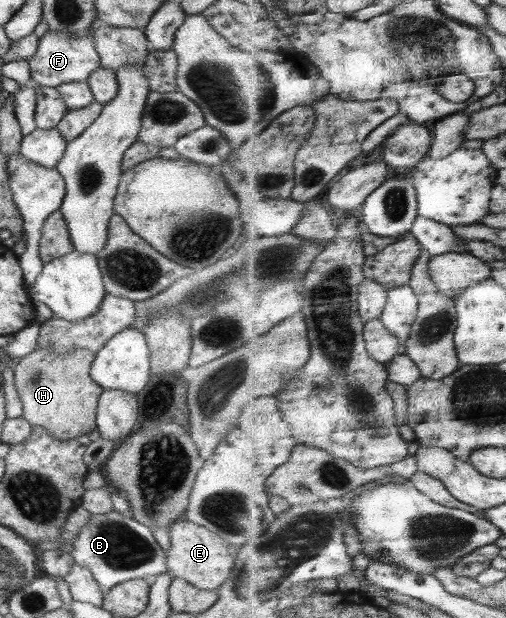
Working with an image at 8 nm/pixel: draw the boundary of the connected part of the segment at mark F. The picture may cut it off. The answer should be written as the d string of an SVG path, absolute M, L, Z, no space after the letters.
M47 30L39 38L37 51L28 59L29 69L33 81L40 86L57 88L63 83L86 82L92 71L100 67L100 57L95 49L93 31L85 35L65 35L64 32Z

